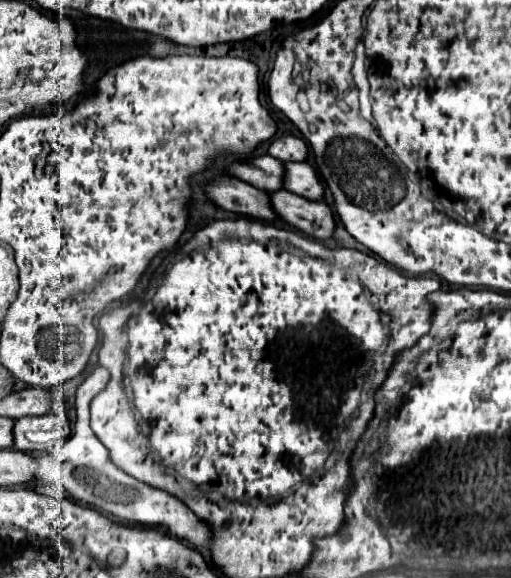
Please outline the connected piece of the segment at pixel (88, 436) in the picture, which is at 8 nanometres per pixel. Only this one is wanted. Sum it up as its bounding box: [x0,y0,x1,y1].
[55,366,211,548]

